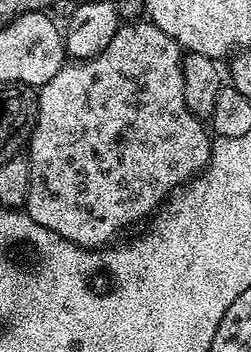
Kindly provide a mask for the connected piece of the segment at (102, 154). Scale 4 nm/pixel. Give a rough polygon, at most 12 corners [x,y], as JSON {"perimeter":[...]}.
{"perimeter":[[150,20],[38,90],[24,212],[84,249],[203,171]]}

